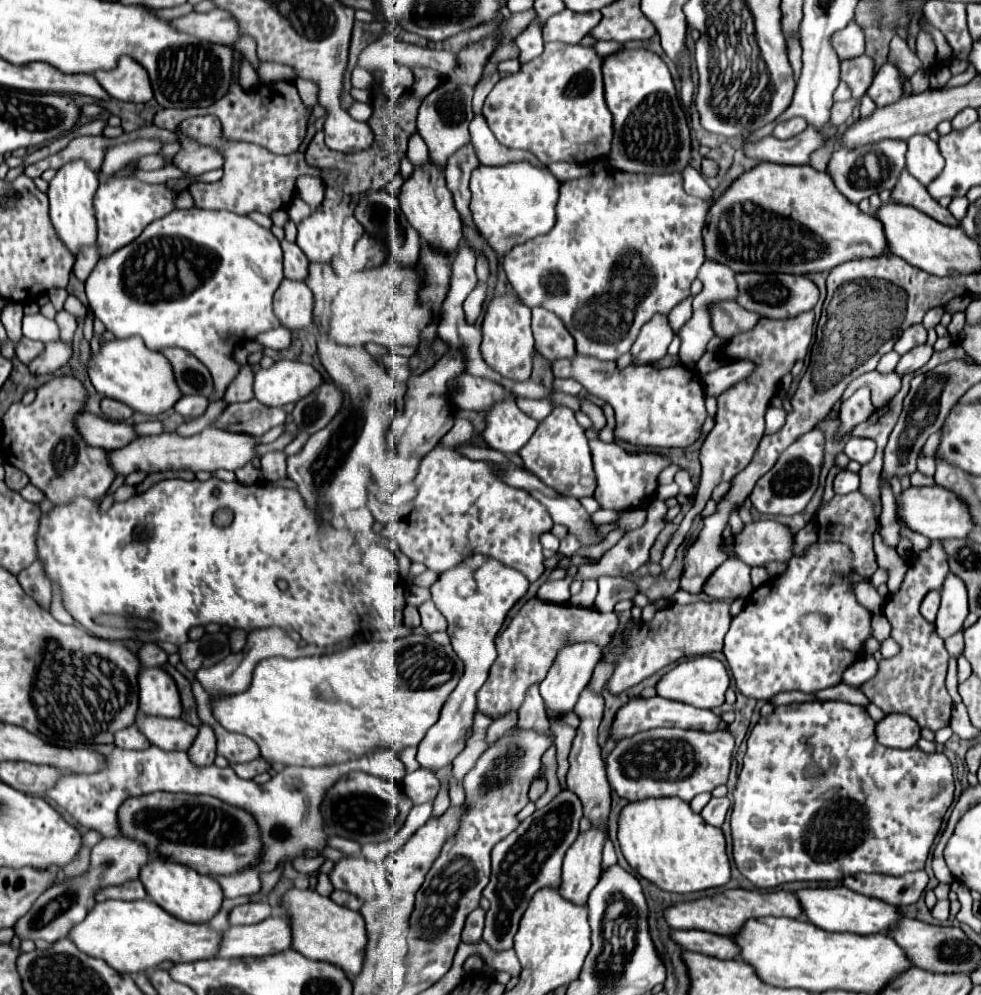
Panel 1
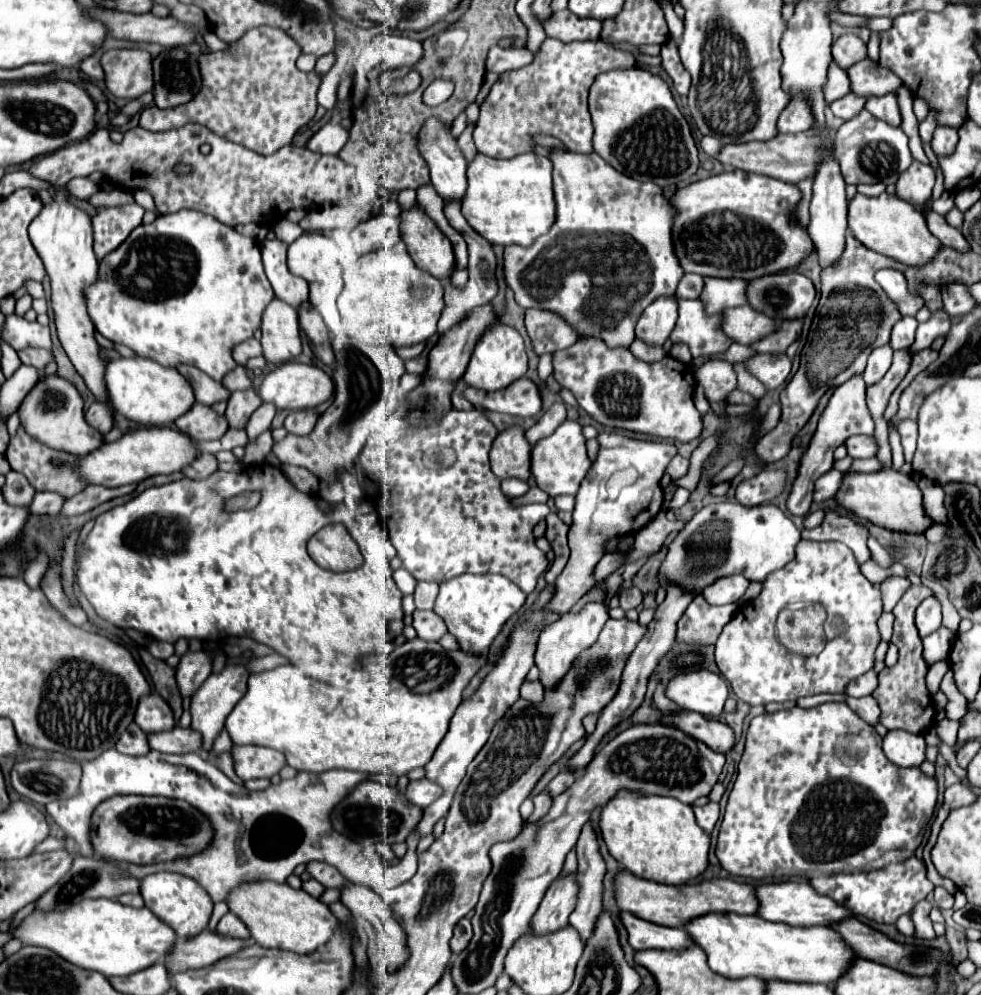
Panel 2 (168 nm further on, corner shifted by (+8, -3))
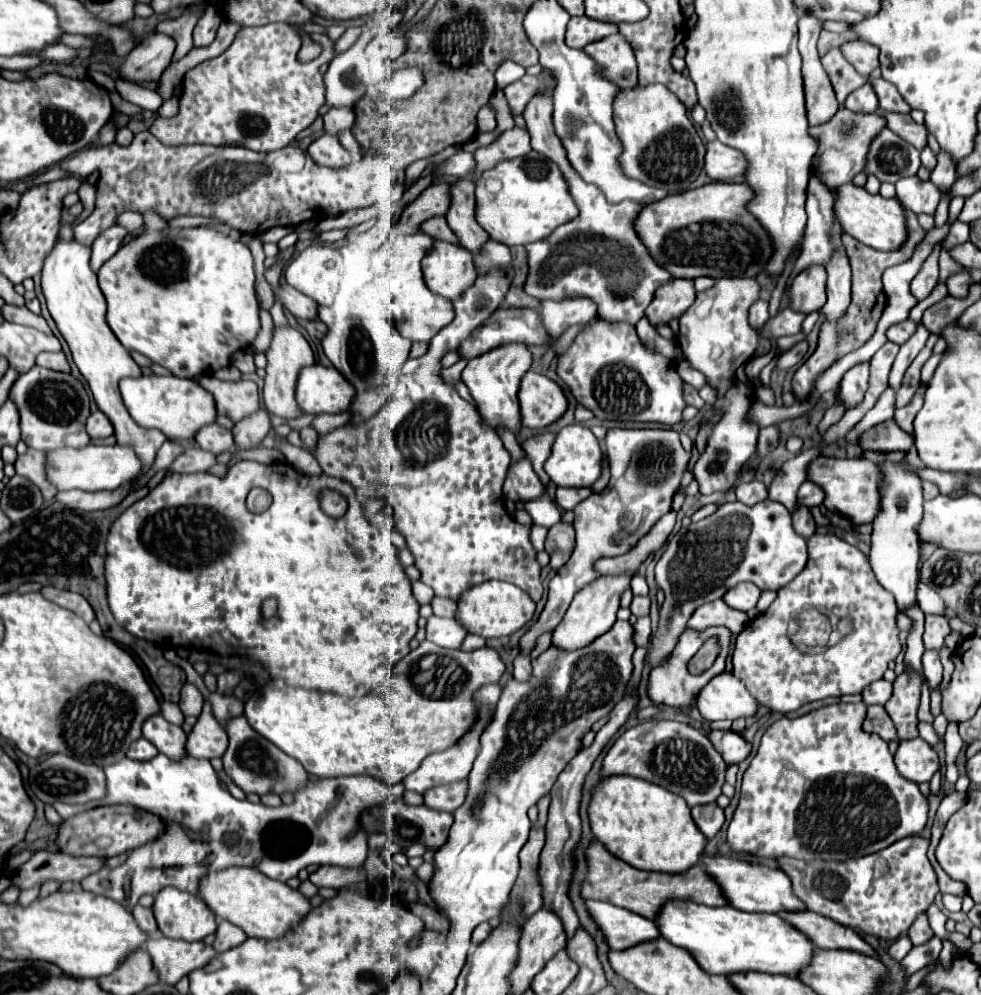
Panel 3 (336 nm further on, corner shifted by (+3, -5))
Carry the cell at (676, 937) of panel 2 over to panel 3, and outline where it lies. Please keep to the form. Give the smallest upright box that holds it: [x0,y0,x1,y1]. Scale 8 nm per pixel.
[584,901,660,949]

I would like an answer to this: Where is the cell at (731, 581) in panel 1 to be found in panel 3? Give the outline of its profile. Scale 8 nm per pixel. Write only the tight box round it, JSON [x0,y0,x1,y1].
[724,583,760,611]

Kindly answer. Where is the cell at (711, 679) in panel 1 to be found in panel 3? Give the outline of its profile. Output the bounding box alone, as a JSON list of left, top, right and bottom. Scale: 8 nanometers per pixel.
[698,671,758,721]

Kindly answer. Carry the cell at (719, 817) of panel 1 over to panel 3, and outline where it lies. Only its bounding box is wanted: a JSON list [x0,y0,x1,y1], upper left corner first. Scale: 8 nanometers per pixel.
[692,803,724,839]

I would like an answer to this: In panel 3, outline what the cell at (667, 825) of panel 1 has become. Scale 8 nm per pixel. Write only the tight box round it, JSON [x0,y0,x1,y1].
[588,775,706,873]

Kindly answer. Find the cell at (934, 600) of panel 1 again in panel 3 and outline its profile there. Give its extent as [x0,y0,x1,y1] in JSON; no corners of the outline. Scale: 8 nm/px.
[924,615,950,649]

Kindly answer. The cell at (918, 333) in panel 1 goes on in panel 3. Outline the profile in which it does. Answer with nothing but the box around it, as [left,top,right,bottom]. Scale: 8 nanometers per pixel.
[886,319,916,345]

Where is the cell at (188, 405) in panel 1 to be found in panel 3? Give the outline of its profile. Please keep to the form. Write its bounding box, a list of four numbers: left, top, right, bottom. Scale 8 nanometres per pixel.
[196,423,234,453]

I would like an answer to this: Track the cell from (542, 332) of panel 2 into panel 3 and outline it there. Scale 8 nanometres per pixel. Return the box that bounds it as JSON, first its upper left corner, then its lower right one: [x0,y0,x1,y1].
[540,297,596,339]

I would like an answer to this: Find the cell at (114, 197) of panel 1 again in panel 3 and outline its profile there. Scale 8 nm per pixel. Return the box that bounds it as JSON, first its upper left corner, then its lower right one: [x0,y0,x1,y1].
[90,225,126,271]

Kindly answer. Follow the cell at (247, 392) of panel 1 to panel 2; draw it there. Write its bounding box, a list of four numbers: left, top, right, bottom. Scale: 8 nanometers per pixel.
[225,389,261,427]

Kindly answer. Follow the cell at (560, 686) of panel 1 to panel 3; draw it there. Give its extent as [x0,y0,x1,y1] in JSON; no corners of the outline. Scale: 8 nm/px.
[552,573,630,651]

